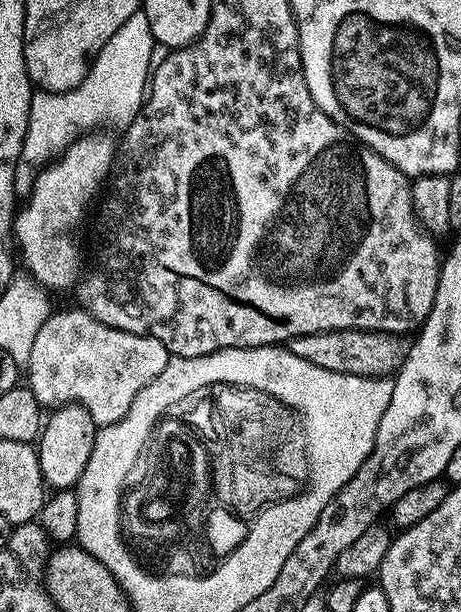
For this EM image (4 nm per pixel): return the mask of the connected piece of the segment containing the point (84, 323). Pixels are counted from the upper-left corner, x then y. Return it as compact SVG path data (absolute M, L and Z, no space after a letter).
M51 311L44 326L40 326L36 342L32 342L28 387L47 409L77 402L92 414L95 424L115 424L128 414L132 398L164 370L170 352L156 338L128 334L92 318L88 312L73 311Z

